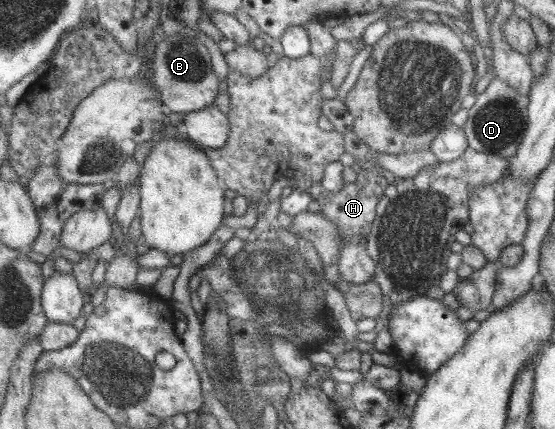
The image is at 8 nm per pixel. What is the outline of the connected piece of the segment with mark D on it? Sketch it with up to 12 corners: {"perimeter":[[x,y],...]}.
{"perimeter":[[495,76],[462,126],[468,147],[513,157],[528,97]]}

